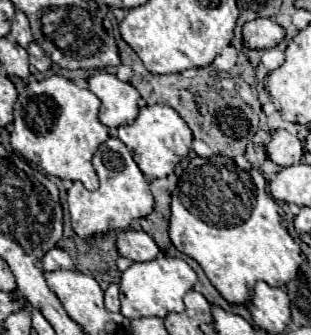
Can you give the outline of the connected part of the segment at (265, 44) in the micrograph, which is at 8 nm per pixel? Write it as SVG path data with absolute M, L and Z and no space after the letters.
M256 18L244 24L242 34L248 48L272 48L284 40L286 30L272 18Z

